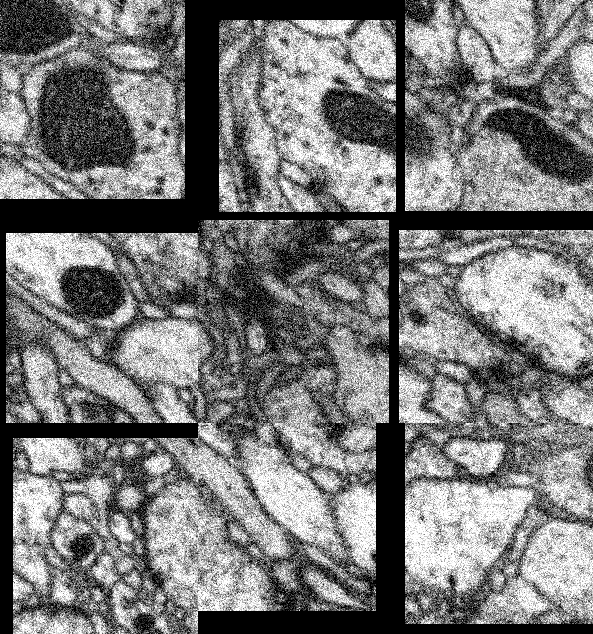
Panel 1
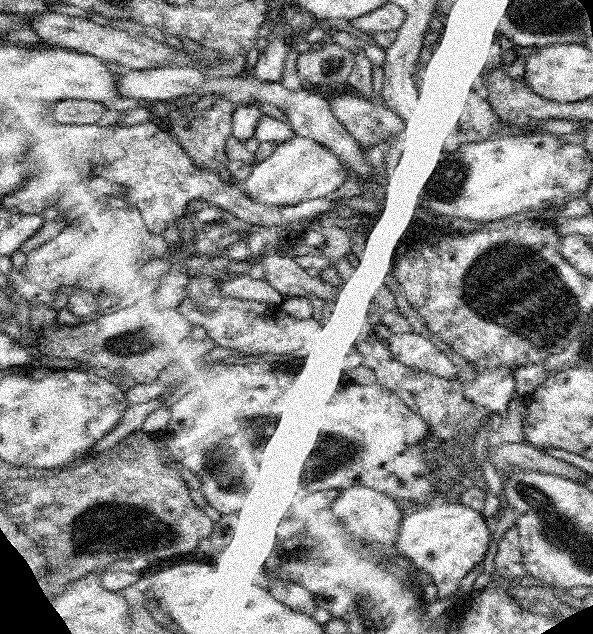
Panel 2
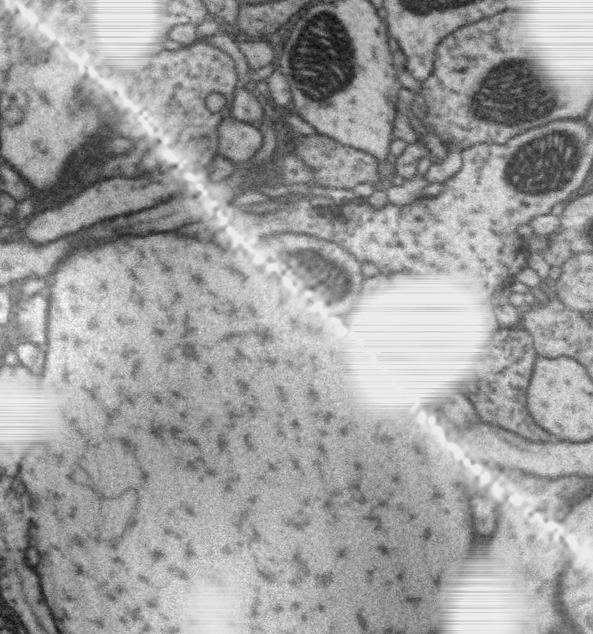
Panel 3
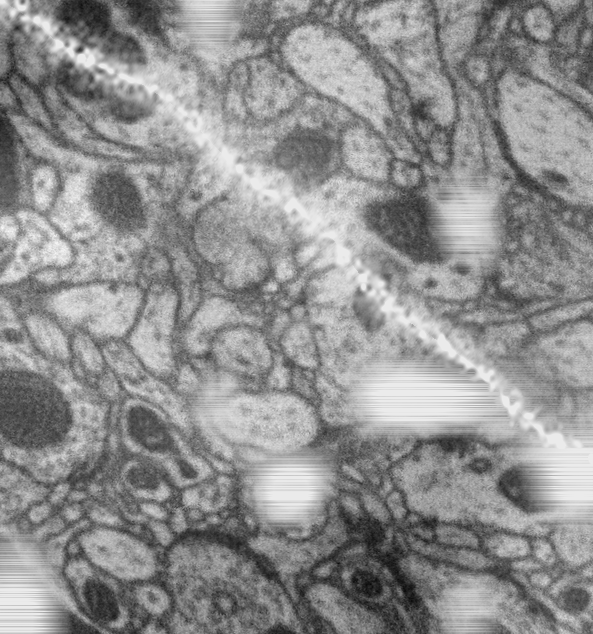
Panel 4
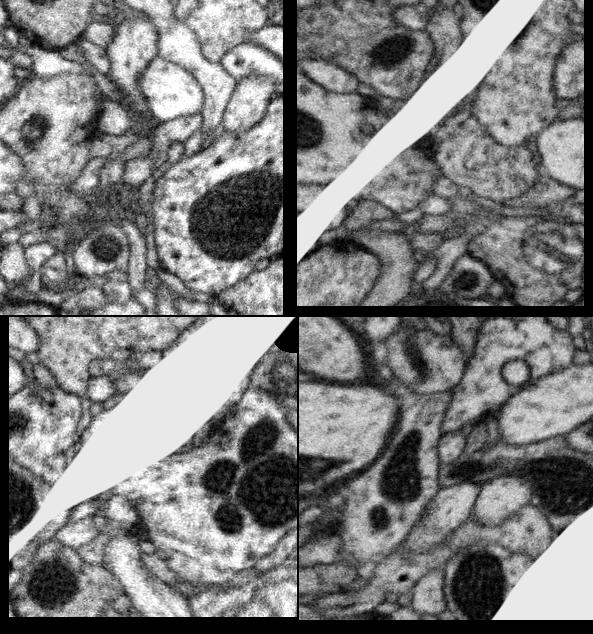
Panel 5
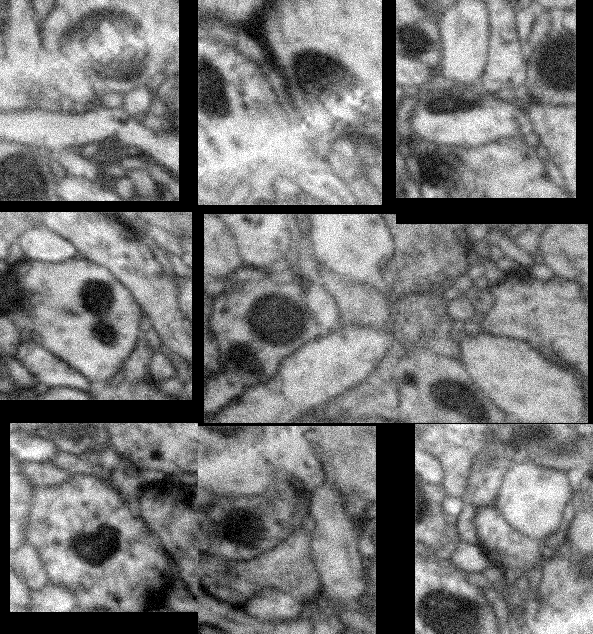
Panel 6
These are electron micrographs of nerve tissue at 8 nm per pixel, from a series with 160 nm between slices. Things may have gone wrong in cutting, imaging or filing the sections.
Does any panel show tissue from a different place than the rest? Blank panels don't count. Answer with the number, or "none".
3

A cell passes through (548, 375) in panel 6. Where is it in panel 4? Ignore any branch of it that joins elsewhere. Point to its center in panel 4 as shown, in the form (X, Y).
(330, 63)

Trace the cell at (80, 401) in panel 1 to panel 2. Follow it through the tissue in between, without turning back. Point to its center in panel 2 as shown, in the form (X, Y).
(331, 64)

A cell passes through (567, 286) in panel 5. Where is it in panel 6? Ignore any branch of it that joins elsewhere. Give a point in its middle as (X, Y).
(289, 568)

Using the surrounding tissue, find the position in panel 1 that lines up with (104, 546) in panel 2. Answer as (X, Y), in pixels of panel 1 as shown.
(581, 149)

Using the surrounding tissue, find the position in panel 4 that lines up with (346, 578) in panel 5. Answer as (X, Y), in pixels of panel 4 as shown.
(511, 293)

